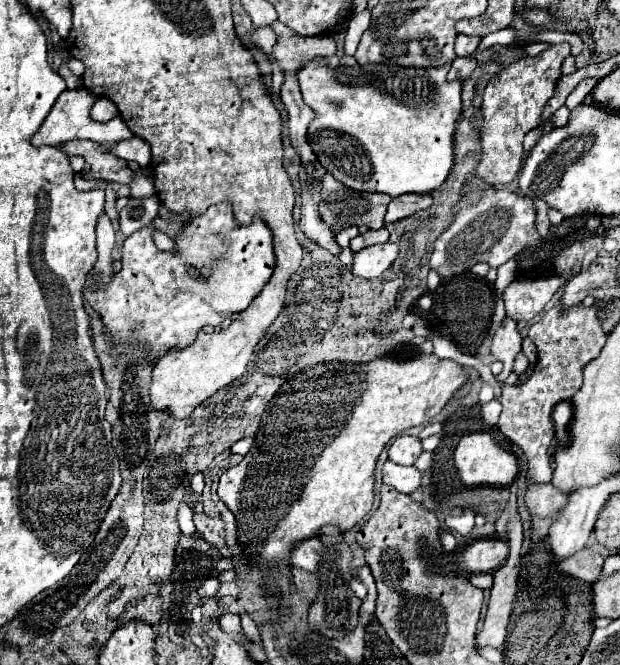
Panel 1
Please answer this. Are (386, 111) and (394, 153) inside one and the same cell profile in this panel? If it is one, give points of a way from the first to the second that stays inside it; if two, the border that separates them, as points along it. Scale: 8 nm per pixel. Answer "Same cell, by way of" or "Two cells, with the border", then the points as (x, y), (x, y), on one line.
Same cell, by way of (390, 132)

